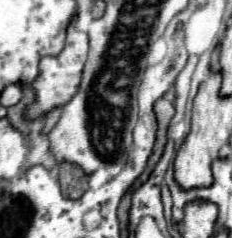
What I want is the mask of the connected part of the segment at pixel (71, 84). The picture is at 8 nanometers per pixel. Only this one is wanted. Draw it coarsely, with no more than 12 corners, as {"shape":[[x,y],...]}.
{"shape":[[68,28],[58,56],[40,62],[26,118],[64,106],[78,90],[88,36]]}

